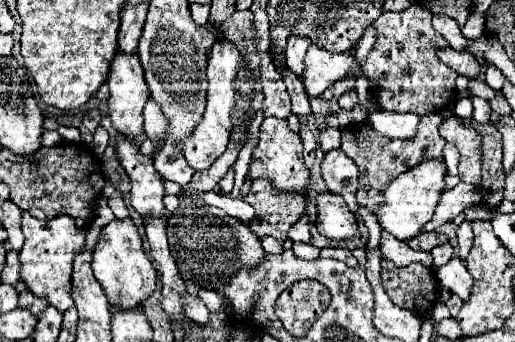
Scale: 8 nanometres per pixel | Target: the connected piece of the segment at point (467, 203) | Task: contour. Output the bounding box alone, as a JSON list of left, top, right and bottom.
[423,182,481,232]

